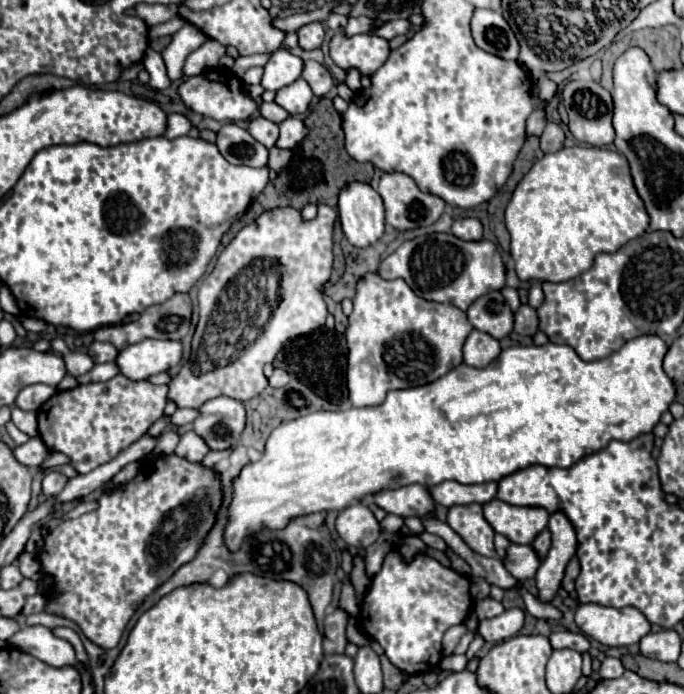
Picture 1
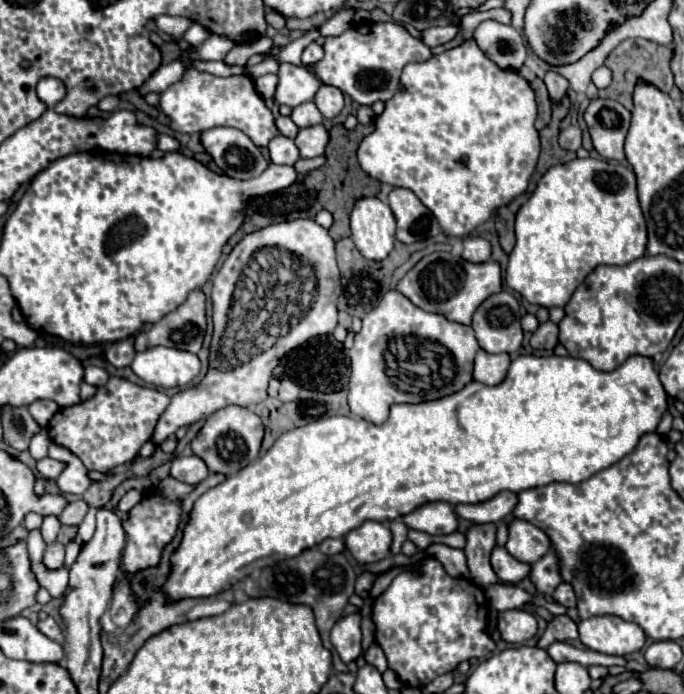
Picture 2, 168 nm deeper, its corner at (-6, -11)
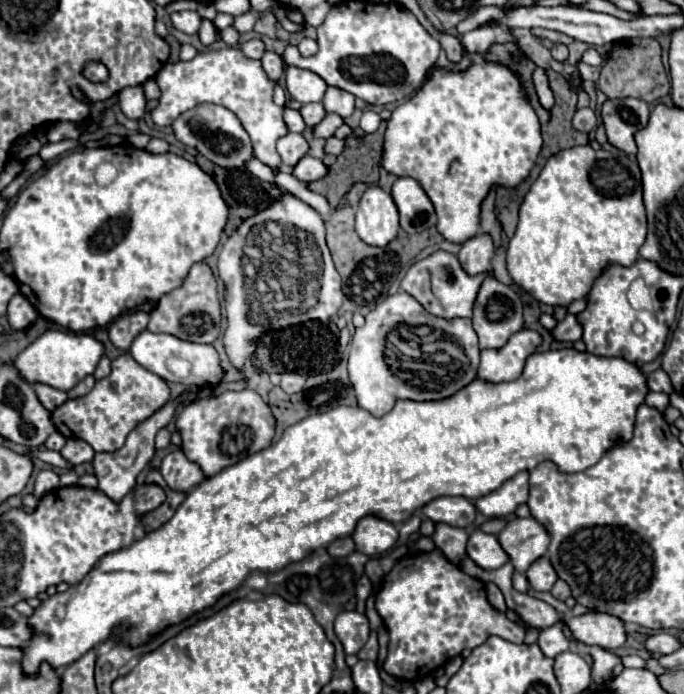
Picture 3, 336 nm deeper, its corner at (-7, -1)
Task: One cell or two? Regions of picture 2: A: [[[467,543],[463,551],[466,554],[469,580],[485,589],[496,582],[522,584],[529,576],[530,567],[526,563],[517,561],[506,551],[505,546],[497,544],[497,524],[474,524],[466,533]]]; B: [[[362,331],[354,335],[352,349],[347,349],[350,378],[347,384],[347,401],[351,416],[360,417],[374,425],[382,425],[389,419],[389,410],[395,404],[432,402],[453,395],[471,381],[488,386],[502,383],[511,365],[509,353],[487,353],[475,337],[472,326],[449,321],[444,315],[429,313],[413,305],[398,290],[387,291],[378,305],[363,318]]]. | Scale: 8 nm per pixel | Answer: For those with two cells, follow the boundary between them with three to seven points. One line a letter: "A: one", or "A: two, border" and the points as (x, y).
A: two, border (496, 543), (488, 553), (488, 561), (499, 581)
B: two, border (481, 348), (474, 355), (473, 380)

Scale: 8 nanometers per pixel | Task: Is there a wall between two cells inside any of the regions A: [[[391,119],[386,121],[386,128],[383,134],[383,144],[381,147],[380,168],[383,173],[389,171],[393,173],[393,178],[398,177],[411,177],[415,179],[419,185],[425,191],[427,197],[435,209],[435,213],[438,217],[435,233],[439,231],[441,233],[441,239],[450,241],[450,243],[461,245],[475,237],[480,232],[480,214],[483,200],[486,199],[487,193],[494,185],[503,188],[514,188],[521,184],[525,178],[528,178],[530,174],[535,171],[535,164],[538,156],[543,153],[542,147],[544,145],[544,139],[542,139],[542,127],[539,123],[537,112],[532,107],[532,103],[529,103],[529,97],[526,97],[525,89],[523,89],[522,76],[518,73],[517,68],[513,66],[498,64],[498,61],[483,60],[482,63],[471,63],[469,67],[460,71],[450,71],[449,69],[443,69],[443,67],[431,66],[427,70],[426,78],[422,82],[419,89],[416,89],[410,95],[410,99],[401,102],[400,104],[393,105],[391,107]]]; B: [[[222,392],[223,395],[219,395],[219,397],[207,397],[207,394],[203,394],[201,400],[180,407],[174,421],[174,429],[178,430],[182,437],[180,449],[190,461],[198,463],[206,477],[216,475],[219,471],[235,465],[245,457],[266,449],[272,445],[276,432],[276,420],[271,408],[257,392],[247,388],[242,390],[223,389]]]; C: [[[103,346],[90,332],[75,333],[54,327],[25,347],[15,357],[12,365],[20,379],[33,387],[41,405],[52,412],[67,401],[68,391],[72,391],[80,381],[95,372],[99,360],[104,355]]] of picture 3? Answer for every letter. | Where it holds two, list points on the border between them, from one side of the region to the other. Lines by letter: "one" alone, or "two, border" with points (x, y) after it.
A: one
B: one
C: two, border (32, 386), (36, 382), (40, 382), (67, 393)

